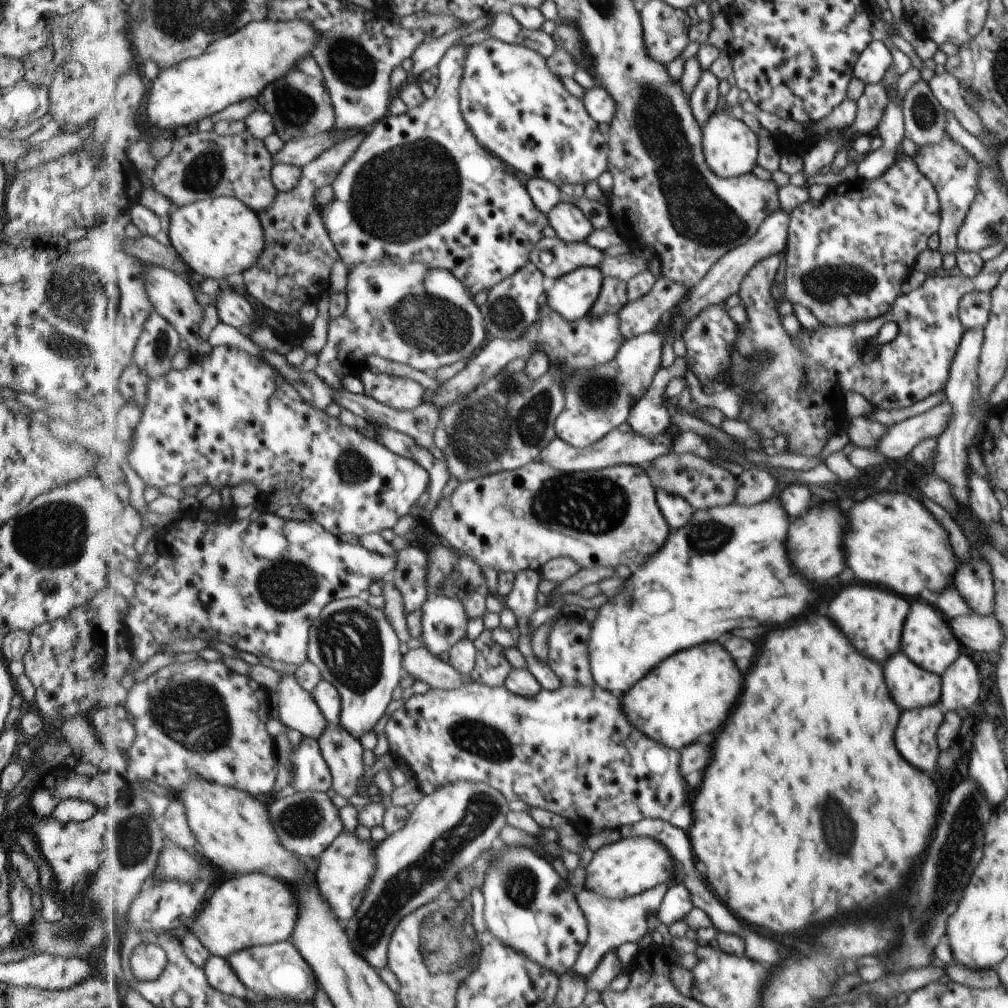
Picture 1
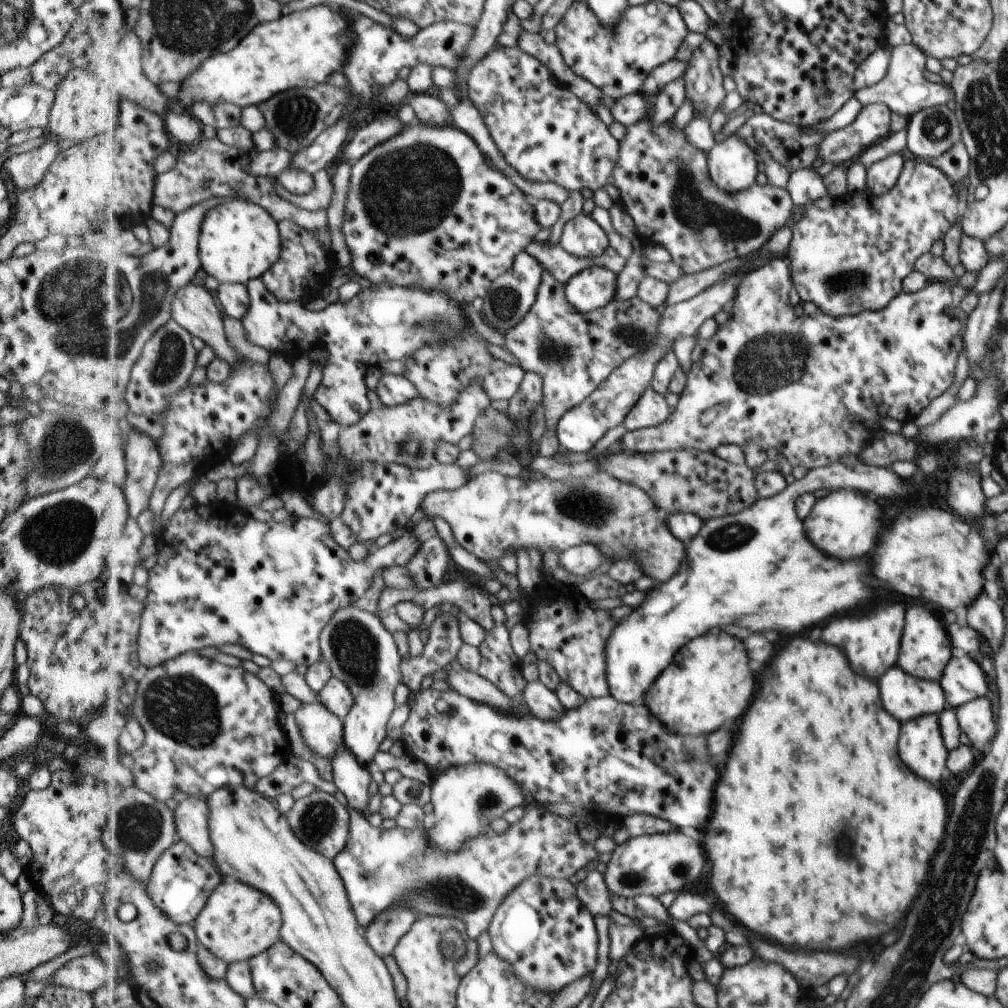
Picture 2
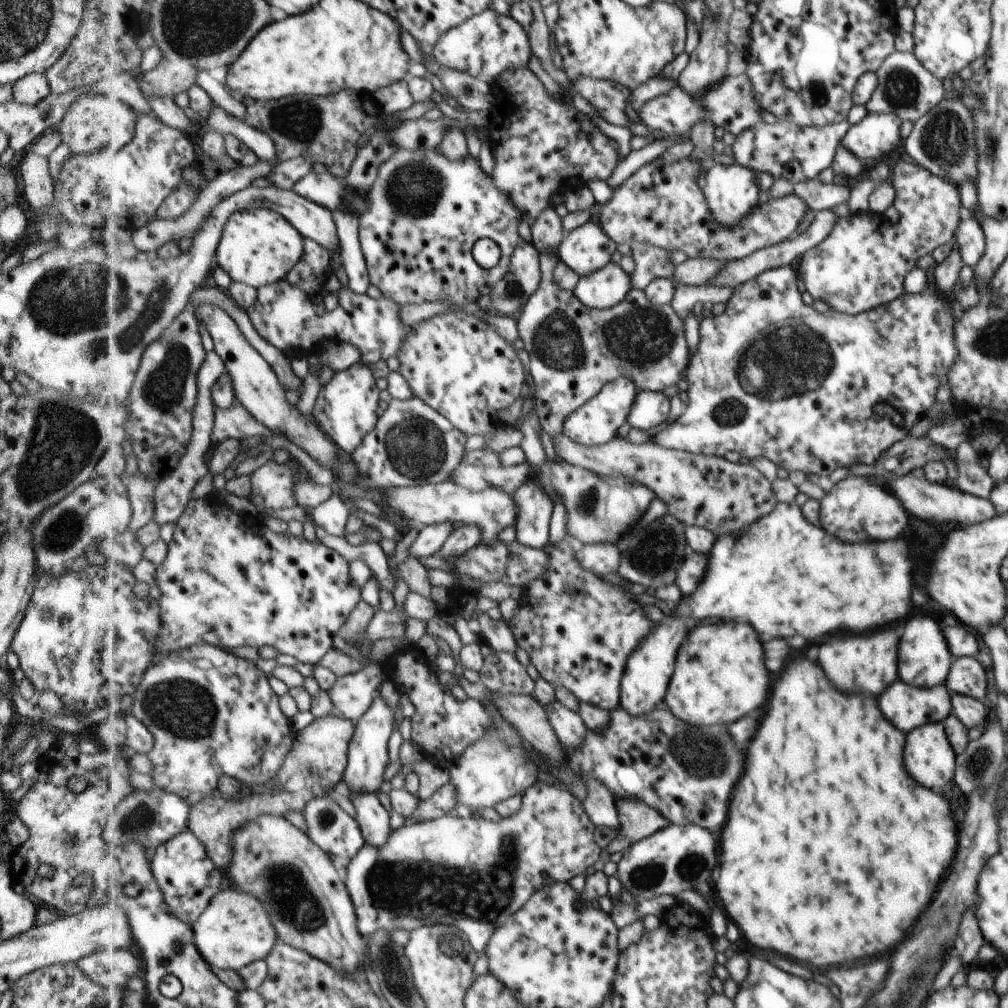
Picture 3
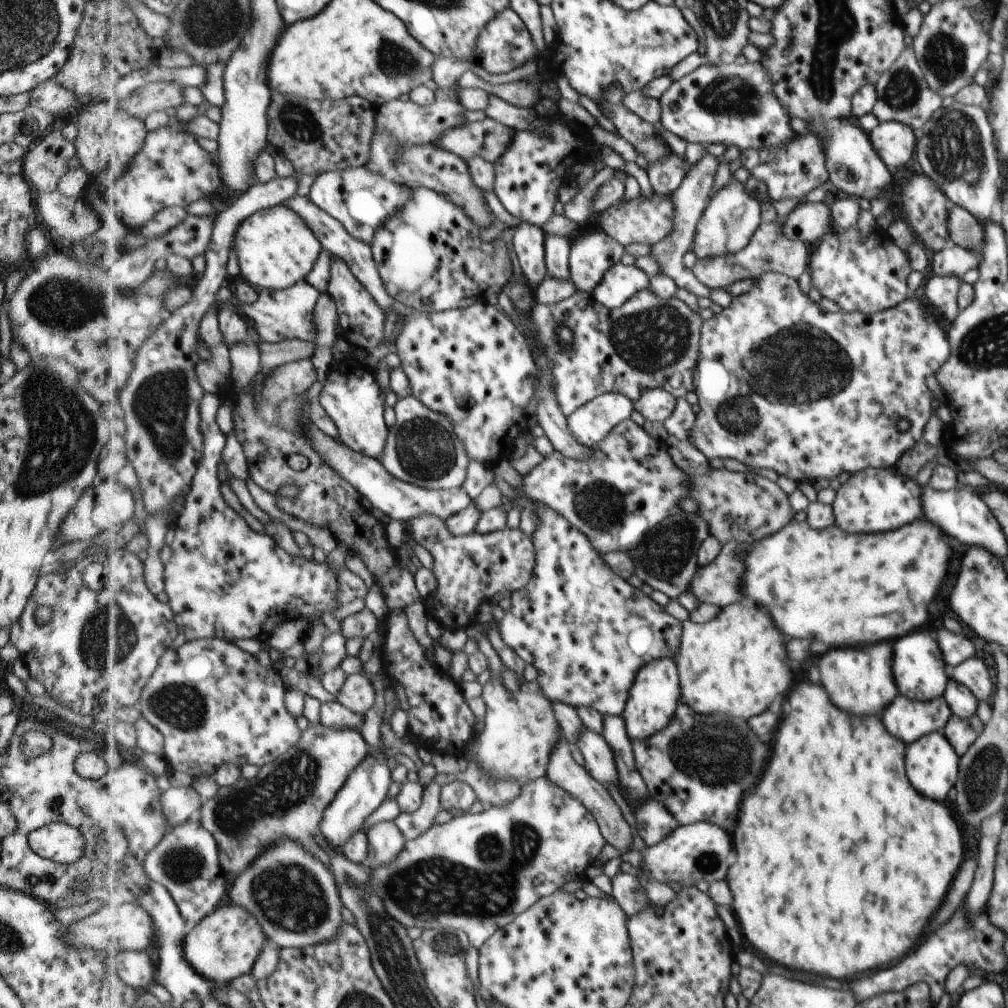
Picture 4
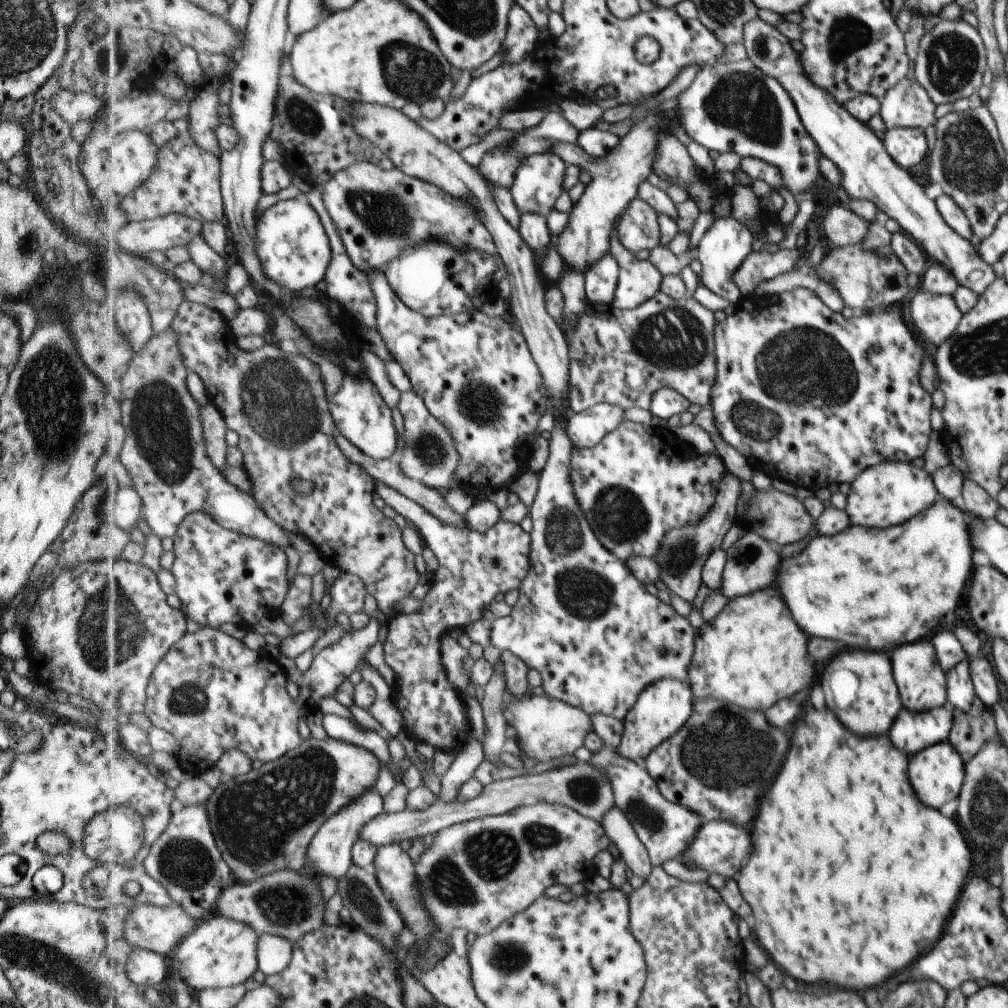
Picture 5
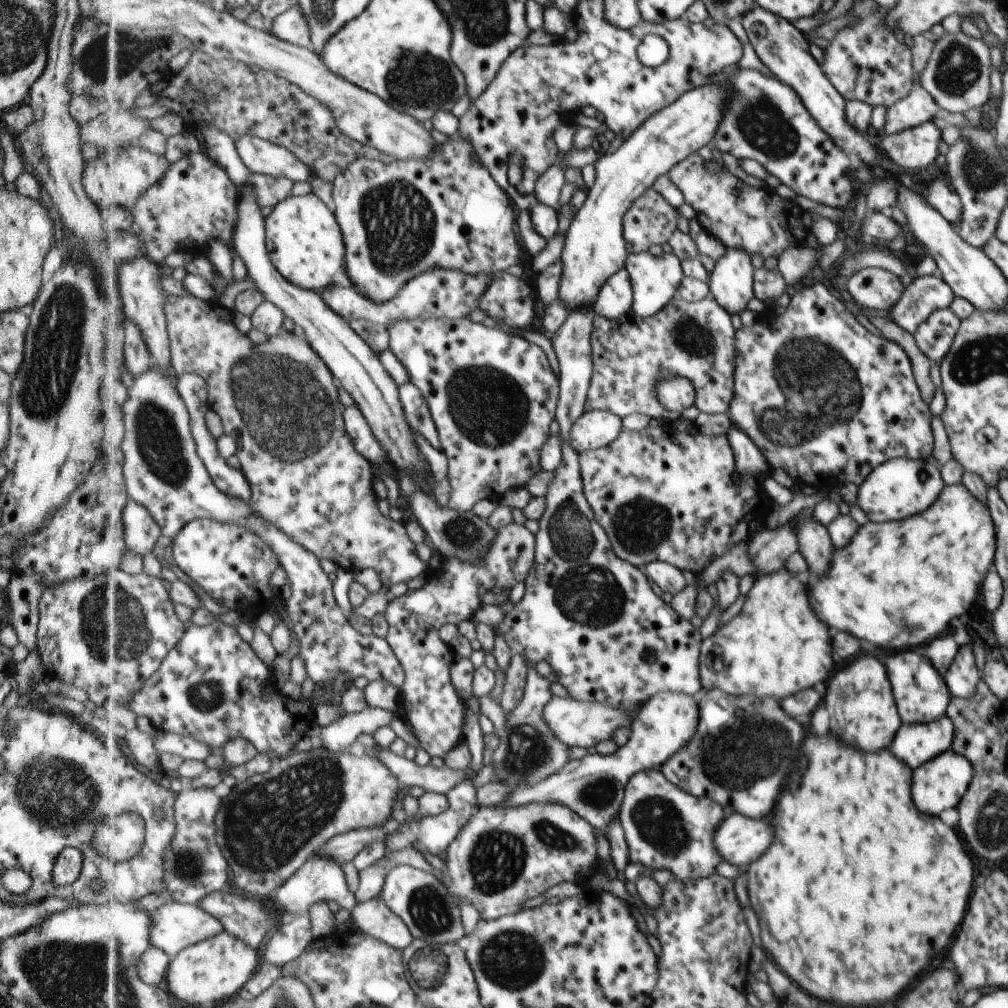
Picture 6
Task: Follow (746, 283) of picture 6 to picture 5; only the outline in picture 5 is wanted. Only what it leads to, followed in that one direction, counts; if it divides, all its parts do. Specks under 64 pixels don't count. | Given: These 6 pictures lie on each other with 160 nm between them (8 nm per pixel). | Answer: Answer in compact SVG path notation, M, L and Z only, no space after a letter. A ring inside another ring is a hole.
M730 215L715 218L697 246L697 250L699 250L698 259L702 264L702 271L698 277L700 283L716 295L731 302L731 304L738 305L743 299L743 294L742 290L737 286L734 276L743 266L747 257L756 250L757 243L757 238L750 231L750 228L740 220L735 220Z

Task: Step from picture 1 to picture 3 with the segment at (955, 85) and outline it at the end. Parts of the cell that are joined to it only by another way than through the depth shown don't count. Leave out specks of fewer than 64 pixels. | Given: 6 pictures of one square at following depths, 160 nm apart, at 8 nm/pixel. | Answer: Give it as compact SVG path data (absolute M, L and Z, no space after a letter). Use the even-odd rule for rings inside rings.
M892 52L874 73L876 74L877 86L864 104L867 113L891 113L898 116L900 121L909 120L914 123L944 98L941 81L928 73L917 62L912 52Z

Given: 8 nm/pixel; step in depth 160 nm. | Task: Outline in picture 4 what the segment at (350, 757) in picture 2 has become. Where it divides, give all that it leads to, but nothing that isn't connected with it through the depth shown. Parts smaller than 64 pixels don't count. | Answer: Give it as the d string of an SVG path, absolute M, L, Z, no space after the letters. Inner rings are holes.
M395 821L376 824L368 832L370 840L367 865L371 869L390 865L406 846L406 838Z

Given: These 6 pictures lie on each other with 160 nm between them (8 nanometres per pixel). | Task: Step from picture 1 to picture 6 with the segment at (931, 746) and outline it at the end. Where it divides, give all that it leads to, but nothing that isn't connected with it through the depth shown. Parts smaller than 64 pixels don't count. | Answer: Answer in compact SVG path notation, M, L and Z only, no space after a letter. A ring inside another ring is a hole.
M952 750L942 752L934 759L914 768L915 804L919 804L919 812L927 812L929 816L937 816L945 808L955 808L966 794L967 787L975 772L966 757L955 754ZM923 784L925 784L925 802L923 802Z

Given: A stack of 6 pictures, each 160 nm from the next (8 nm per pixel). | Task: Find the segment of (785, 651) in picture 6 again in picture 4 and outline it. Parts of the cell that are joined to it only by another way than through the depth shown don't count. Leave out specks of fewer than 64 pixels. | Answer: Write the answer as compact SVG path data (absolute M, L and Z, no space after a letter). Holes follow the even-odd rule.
M733 603L706 623L686 620L683 626L681 646L673 658L678 664L683 700L695 712L751 718L787 692L793 674L787 666L785 640L765 608Z

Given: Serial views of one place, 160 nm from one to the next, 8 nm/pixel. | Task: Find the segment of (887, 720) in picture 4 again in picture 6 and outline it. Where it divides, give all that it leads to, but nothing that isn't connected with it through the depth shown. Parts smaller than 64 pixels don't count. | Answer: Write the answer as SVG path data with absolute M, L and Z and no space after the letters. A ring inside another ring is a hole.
M945 714L930 723L901 723L889 750L911 768L923 766L953 747L954 725Z

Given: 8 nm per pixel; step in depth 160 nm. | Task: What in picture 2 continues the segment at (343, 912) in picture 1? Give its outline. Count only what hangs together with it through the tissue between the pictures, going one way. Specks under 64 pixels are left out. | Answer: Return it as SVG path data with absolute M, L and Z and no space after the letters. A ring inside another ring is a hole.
M533 801L527 802L525 810L523 818L510 825L504 833L497 834L491 830L471 839L462 851L450 853L430 847L424 827L417 830L407 830L399 826L394 829L375 827L361 811L351 810L352 839L346 849L338 854L334 863L346 884L359 924L367 928L377 915L400 905L412 909L417 917L427 915L464 920L469 936L475 941L483 932L489 934L495 913L507 895L529 877L544 876L569 880L571 874L577 874L589 862L597 862L600 853L593 844L583 841L577 823L545 811L540 803Z

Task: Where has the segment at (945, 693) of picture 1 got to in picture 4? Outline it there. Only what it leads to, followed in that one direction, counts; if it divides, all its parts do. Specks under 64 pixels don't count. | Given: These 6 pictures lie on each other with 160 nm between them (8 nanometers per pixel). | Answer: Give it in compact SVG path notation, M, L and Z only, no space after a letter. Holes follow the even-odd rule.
M971 656L954 666L951 671L951 678L966 686L978 702L987 700L991 694L989 672L987 672L987 668L980 658Z

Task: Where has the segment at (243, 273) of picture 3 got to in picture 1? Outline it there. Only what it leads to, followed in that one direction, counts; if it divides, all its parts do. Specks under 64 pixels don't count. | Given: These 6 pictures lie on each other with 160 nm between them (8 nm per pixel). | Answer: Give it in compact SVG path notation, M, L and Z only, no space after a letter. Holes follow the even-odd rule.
M209 197L179 206L177 212L164 219L164 225L162 238L170 243L183 263L203 279L211 278L219 283L254 267L266 248L266 230L258 213L235 197Z

